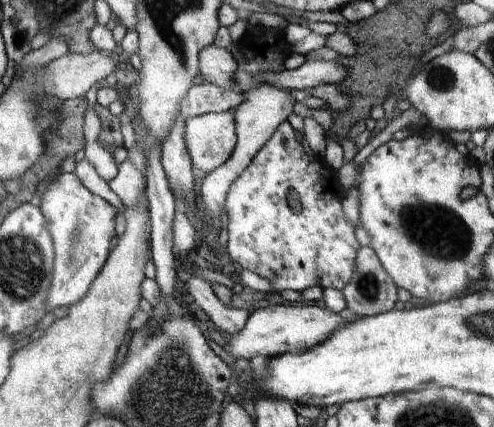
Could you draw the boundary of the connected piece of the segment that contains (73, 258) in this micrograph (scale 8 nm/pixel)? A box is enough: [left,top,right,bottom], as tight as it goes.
[38,169,118,313]

